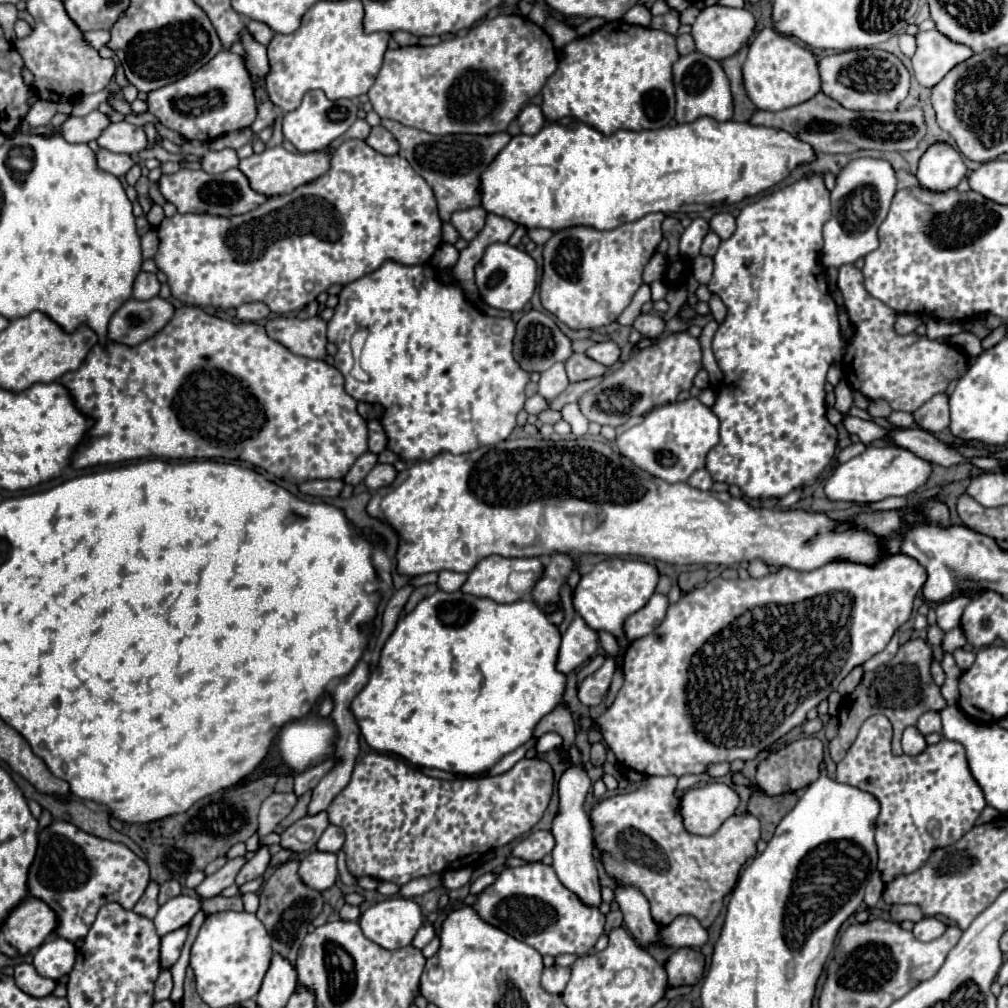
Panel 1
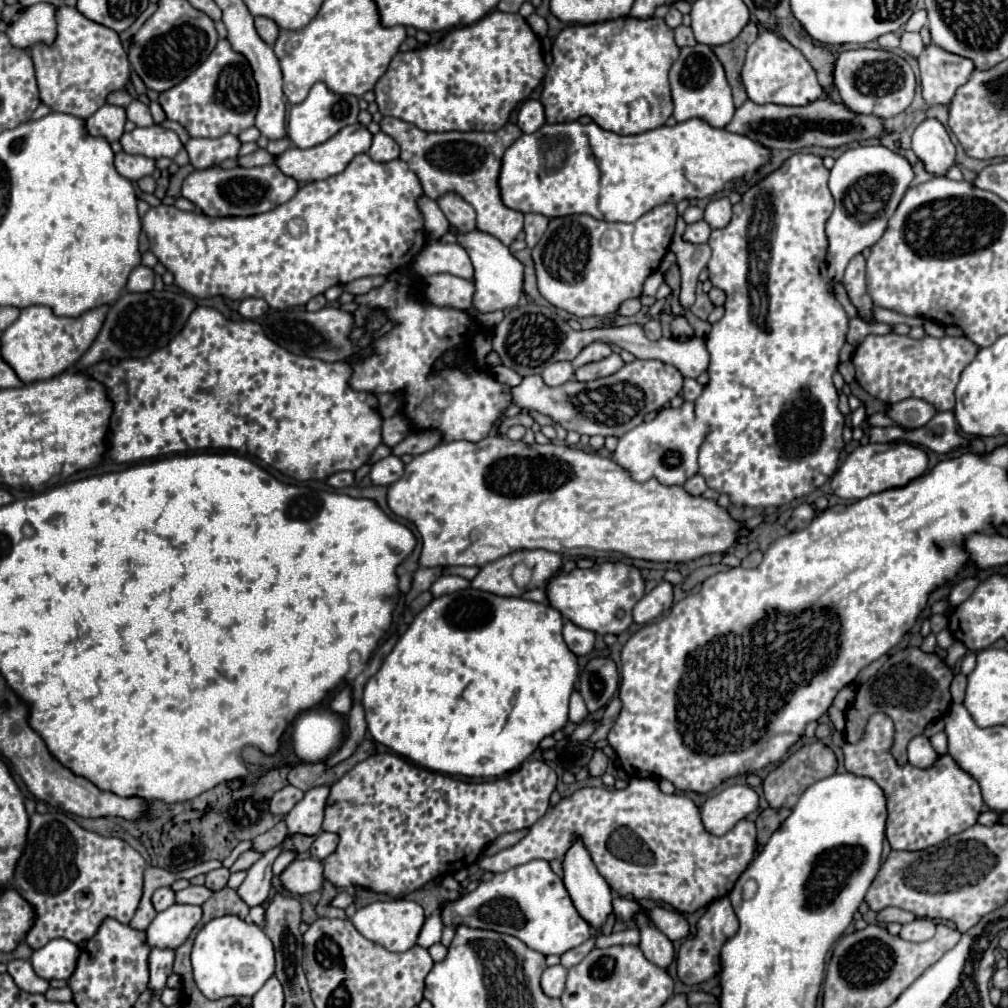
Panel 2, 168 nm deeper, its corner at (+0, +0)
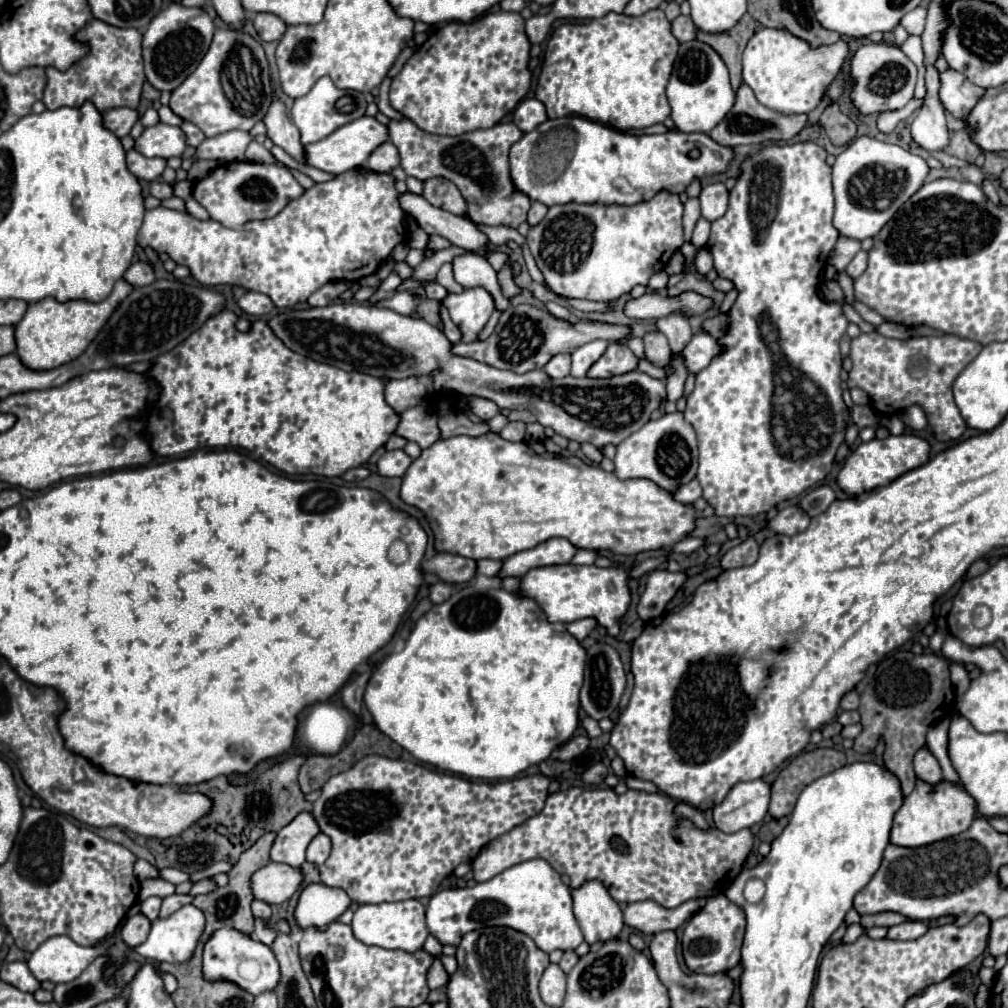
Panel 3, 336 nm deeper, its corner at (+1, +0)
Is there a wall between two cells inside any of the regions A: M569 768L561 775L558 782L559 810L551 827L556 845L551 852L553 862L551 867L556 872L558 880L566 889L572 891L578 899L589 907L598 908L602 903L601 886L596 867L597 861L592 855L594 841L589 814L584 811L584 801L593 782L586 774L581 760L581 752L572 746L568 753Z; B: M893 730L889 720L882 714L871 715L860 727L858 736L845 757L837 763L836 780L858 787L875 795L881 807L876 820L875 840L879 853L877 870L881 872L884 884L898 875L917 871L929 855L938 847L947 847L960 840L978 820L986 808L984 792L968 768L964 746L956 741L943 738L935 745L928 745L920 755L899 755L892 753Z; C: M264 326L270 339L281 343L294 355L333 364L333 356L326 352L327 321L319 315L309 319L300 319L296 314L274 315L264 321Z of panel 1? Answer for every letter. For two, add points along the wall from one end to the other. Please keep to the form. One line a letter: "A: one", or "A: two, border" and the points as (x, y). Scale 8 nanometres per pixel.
A: one
B: one
C: one

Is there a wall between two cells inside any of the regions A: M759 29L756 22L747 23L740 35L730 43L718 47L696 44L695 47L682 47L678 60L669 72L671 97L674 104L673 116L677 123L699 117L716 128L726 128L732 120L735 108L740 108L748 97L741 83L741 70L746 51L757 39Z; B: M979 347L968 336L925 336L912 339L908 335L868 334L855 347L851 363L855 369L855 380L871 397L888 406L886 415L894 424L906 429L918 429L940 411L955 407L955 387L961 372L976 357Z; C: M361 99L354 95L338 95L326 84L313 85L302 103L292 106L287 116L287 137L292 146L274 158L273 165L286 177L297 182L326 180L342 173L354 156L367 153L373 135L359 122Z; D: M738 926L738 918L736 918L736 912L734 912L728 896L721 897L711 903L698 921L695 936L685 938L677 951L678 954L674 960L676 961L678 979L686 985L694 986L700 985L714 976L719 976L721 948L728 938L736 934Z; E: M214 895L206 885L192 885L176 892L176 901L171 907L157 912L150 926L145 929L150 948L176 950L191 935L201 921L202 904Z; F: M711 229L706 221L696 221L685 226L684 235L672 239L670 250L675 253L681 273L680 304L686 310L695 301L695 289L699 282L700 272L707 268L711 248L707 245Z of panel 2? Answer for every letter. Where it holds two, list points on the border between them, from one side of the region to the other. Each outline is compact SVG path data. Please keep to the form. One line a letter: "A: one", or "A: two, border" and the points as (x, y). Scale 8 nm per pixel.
A: two, border (713, 47), (712, 51), (723, 68), (735, 107)
B: two, border (888, 406), (904, 398), (917, 397), (927, 400), (938, 412)
C: two, border (358, 122), (340, 128), (319, 144), (307, 148), (292, 145)
D: one
E: two, border (174, 902), (198, 904), (201, 906)
F: two, border (682, 237), (683, 240), (694, 244), (706, 243)

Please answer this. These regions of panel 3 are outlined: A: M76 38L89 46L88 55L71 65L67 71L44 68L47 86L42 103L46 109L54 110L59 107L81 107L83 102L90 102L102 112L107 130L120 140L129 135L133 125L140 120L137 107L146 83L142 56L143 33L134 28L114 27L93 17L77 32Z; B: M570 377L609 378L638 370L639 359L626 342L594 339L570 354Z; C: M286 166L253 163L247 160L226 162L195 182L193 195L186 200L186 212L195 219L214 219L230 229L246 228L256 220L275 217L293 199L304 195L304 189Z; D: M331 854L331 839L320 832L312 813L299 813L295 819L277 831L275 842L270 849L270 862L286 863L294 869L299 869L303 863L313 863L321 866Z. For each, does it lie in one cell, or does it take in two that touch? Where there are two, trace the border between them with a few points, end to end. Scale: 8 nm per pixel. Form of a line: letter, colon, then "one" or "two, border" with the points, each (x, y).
A: two, border (136, 109), (128, 106), (116, 106), (102, 112)
B: two, border (609, 342), (605, 350), (588, 369), (587, 375)
C: two, border (192, 195), (208, 213), (210, 218)
D: two, border (320, 832), (306, 847), (306, 861)

